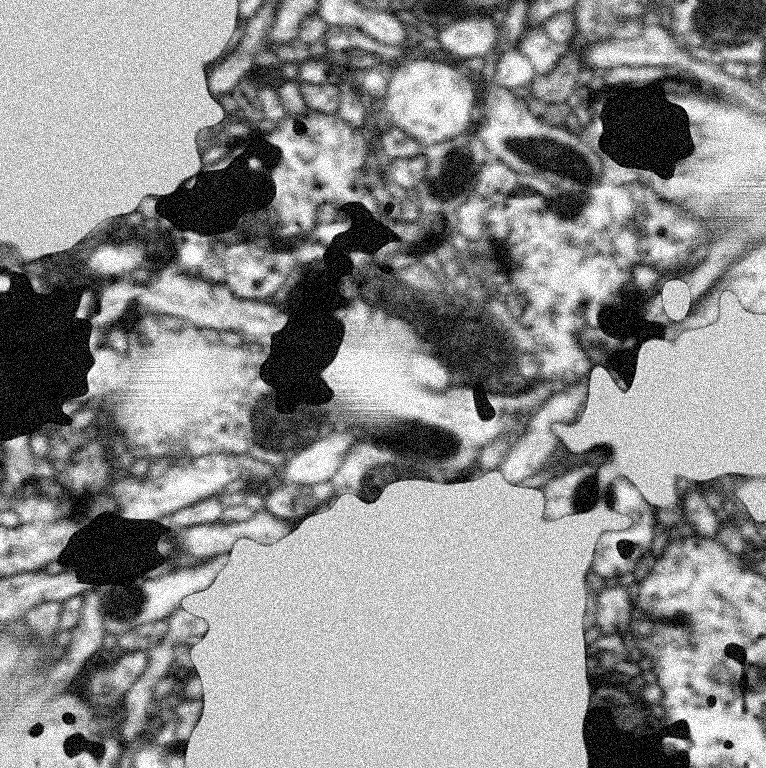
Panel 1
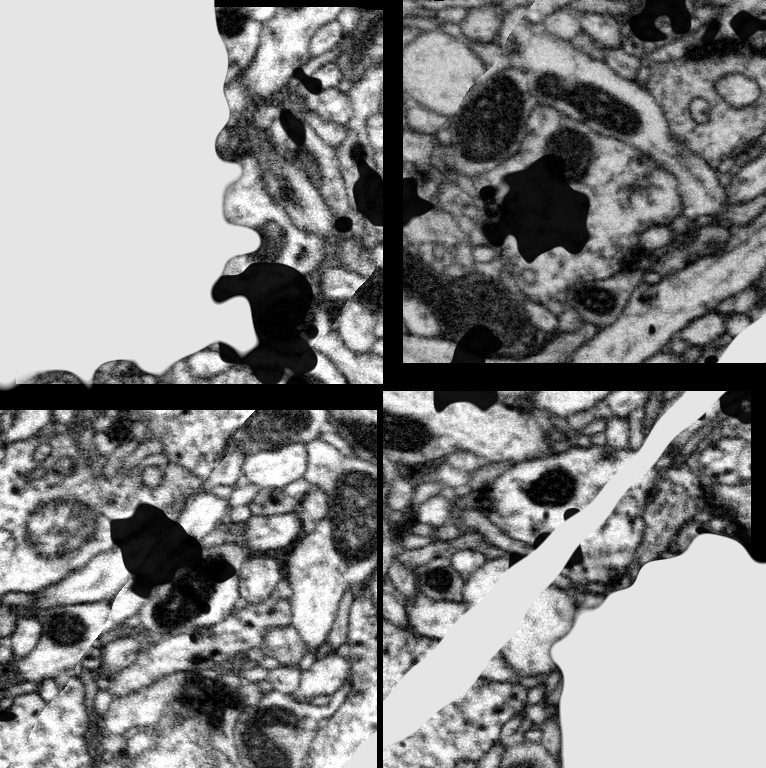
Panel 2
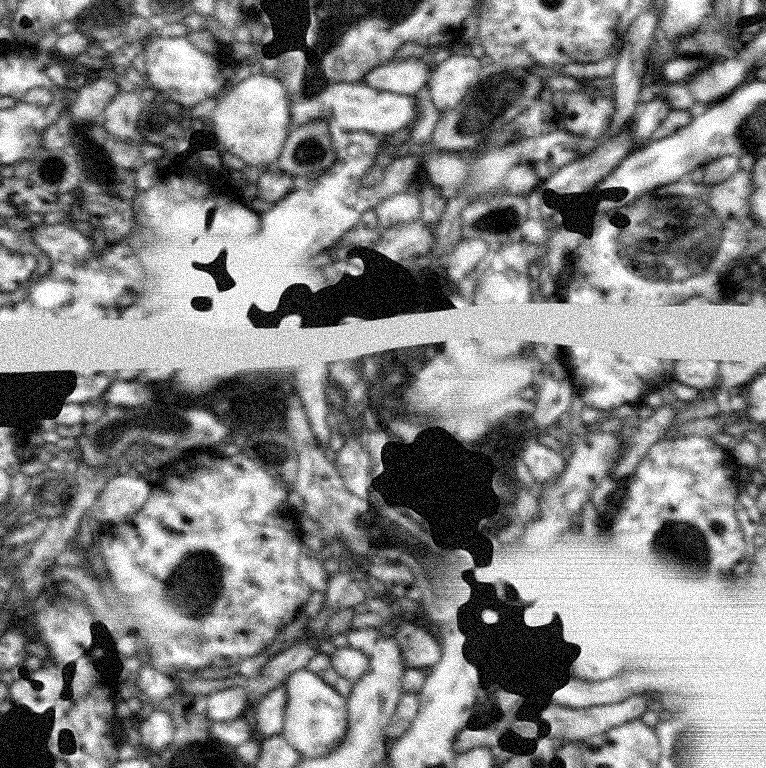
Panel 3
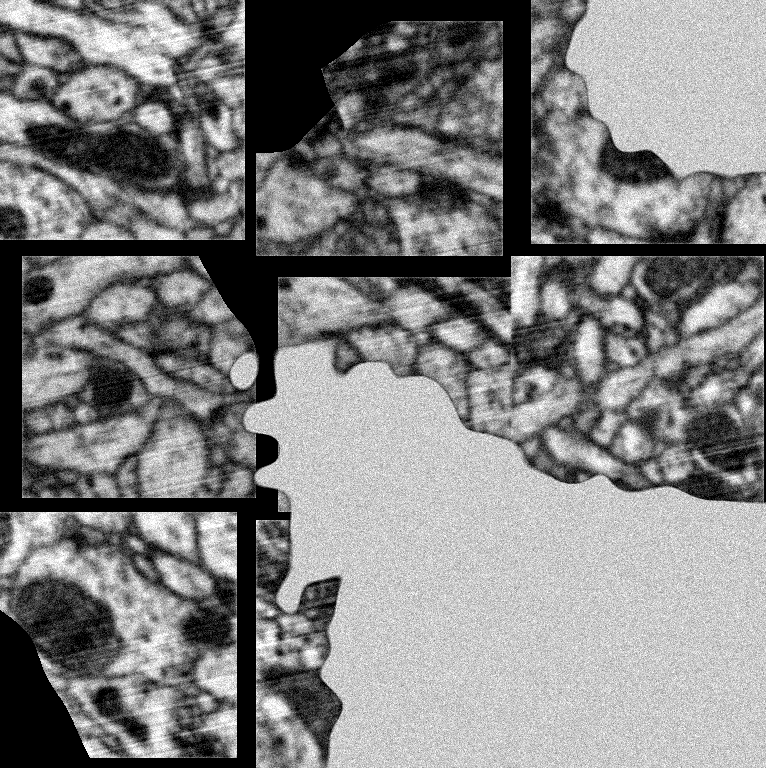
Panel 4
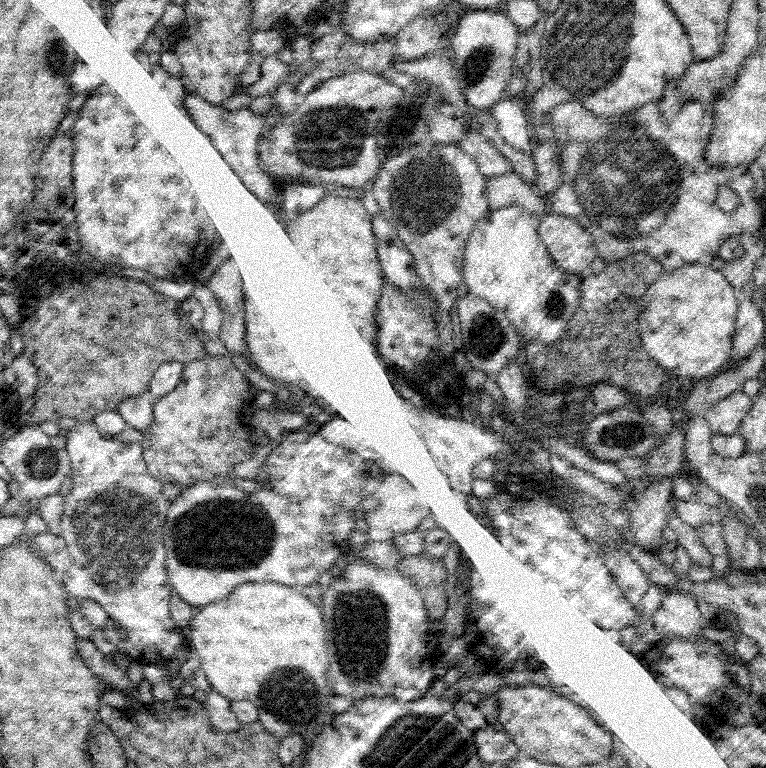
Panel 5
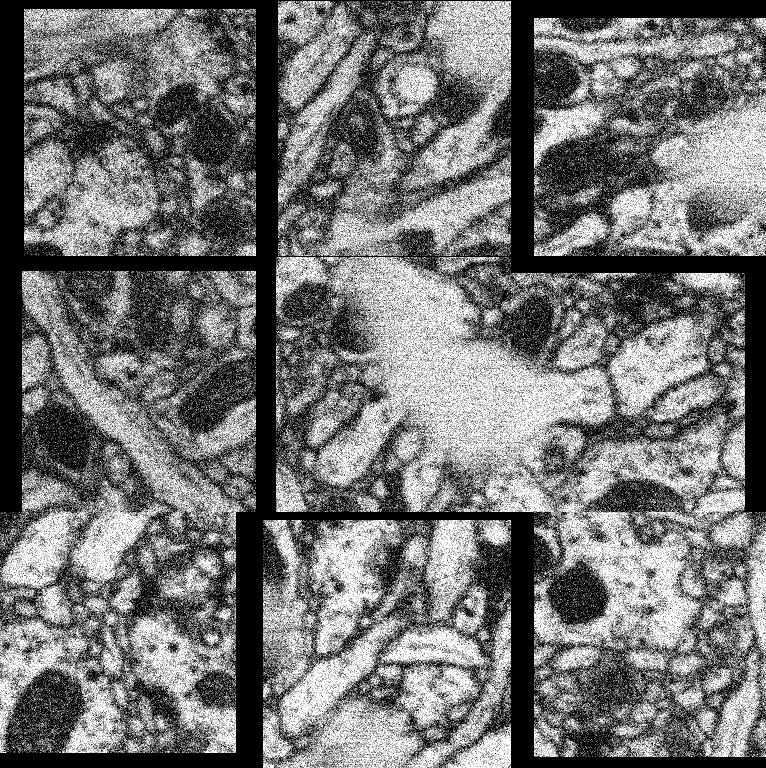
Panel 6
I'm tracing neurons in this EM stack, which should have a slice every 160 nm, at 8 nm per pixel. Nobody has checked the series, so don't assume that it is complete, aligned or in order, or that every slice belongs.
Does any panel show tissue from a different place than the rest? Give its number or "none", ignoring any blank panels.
5

